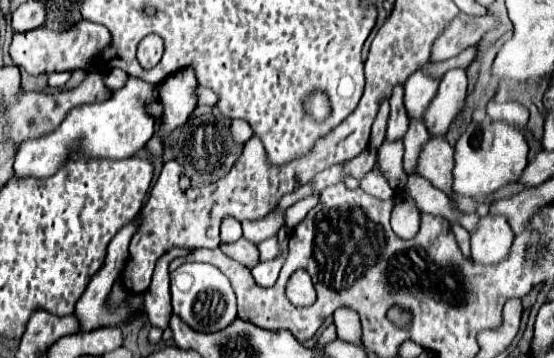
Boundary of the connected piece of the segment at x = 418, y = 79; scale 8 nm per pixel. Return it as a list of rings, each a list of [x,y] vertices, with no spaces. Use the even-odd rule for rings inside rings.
[[[417,70],[405,82],[405,108],[409,118],[421,118],[423,110],[427,110],[431,98],[437,94],[439,80],[431,80],[423,70]]]

